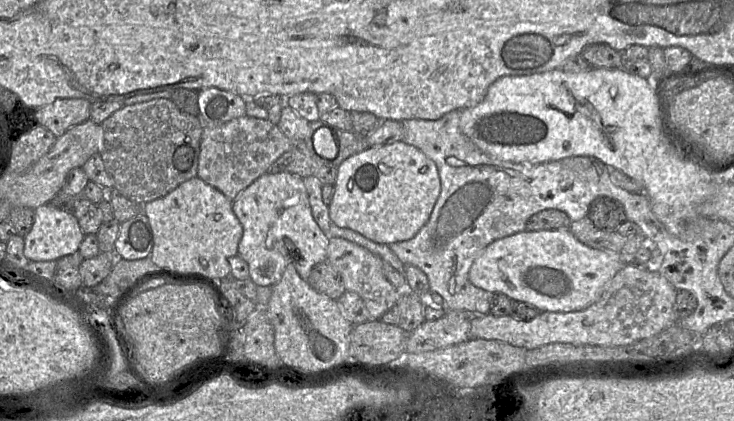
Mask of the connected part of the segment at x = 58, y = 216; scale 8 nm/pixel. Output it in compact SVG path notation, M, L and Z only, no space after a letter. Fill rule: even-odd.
M47 203L34 209L34 223L24 236L24 255L29 261L57 261L78 254L84 236L73 212Z

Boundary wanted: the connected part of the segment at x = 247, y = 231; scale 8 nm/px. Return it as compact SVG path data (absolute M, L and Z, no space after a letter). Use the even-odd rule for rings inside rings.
M288 172L263 174L233 200L233 211L243 226L238 255L247 262L250 279L257 286L276 285L289 263L294 263L300 277L307 281L312 268L326 261L330 239L313 218L308 193L299 175Z

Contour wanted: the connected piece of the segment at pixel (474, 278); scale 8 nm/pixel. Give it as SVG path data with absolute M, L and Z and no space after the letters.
M569 229L522 231L489 244L473 262L469 280L476 287L488 292L503 293L512 300L526 302L539 312L574 312L596 303L608 283L625 264L620 253L589 247L578 240Z

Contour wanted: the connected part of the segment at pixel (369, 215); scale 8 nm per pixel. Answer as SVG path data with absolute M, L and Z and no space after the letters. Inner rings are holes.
M404 141L373 146L350 156L338 166L334 196L329 207L331 221L381 244L412 239L427 223L441 193L441 180L436 163L417 147Z

